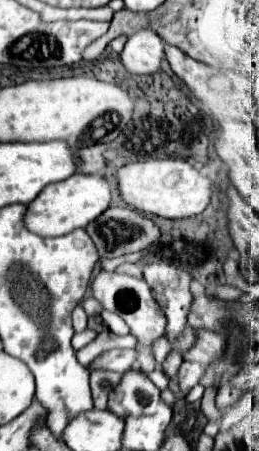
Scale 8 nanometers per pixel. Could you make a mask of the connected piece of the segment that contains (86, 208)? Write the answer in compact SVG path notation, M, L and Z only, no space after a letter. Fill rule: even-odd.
M71 175L65 181L59 181L55 185L47 185L31 205L27 205L25 211L25 227L41 237L59 237L65 233L71 233L73 229L81 229L93 219L97 219L111 201L111 185L101 175Z

